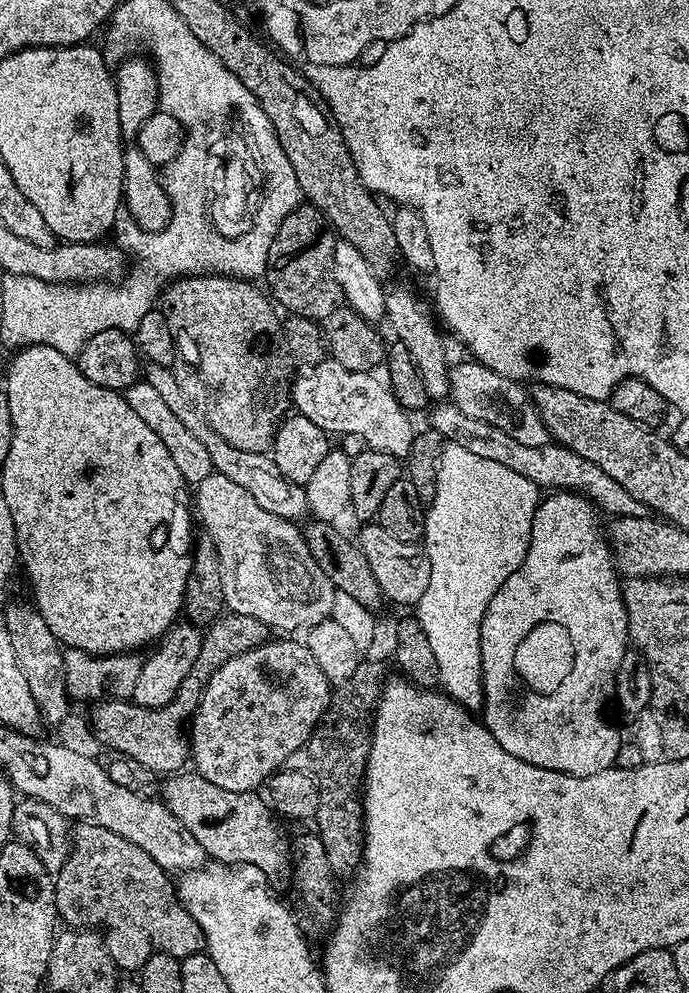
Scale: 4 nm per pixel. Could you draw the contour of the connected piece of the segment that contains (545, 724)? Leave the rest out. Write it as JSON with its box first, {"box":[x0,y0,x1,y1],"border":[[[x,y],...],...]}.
{"box":[480,490,630,776],"border":[[[556,490],[545,495],[532,519],[532,537],[528,539],[526,558],[514,570],[514,574],[506,578],[506,582],[498,585],[494,598],[490,598],[490,606],[486,606],[486,614],[480,623],[482,686],[484,687],[482,722],[488,727],[490,734],[498,738],[498,746],[502,746],[502,750],[508,751],[509,754],[514,754],[514,758],[522,758],[522,762],[530,762],[530,766],[542,766],[542,770],[554,770],[571,776],[589,776],[613,767],[618,746],[622,743],[622,736],[616,733],[615,726],[608,721],[604,711],[607,710],[608,704],[610,708],[616,694],[618,662],[622,662],[625,652],[630,648],[628,611],[624,605],[622,580],[618,575],[605,533],[602,528],[599,528],[599,518],[601,519],[596,505],[576,492]]]}

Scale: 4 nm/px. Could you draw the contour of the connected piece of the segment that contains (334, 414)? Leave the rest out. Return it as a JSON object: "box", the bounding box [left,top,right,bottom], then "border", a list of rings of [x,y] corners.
{"box":[290,358,414,457],"border":[[[331,358],[305,367],[301,372],[304,373],[290,384],[290,400],[294,408],[296,404],[299,415],[310,418],[323,432],[359,434],[369,448],[407,457],[414,435],[413,417],[394,398],[383,379],[375,380],[372,372],[346,370],[346,366]]]}

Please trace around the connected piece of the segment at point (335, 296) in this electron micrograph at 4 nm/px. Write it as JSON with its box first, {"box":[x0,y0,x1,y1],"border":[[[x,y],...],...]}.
{"box":[266,232,343,322],"border":[[[323,232],[310,247],[267,271],[266,281],[268,280],[271,290],[269,293],[275,303],[282,310],[284,308],[283,311],[289,315],[308,317],[322,322],[334,310],[343,307],[342,286],[335,276],[334,267],[336,242],[337,237],[333,233]]]}

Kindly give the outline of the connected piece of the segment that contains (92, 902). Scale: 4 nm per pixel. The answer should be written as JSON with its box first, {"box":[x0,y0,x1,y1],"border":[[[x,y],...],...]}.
{"box":[55,823,205,974],"border":[[[77,823],[70,832],[72,846],[60,872],[55,873],[56,915],[72,930],[102,930],[104,949],[110,954],[117,969],[124,968],[132,974],[139,973],[141,966],[151,956],[164,952],[168,956],[183,958],[195,952],[205,951],[202,926],[194,922],[190,910],[182,906],[169,873],[164,871],[142,846],[126,842],[122,834],[106,830],[106,826]]]}

